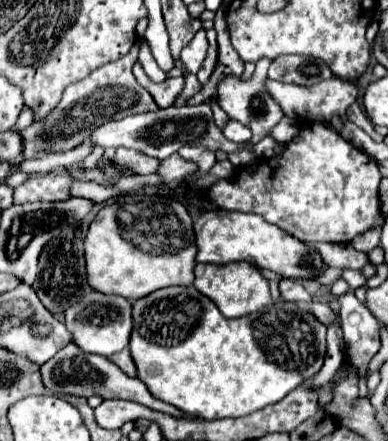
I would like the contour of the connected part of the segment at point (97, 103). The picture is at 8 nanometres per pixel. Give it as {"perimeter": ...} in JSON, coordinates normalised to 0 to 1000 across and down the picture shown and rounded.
{"perimeter":[[[343,102],[338,116],[322,129],[312,129],[307,138],[291,138],[291,143],[276,143],[276,147],[245,156],[229,175],[219,175],[204,188],[183,188],[168,202],[162,224],[137,247],[137,256],[121,261],[121,270],[95,274],[95,279],[75,283],[70,293],[49,297],[49,306],[59,311],[59,356],[85,361],[85,356],[95,356],[95,347],[111,347],[111,342],[116,347],[183,342],[214,324],[214,302],[224,302],[224,293],[245,293],[245,283],[265,283],[265,274],[410,247],[399,238],[394,220],[384,215],[384,206],[374,206],[338,166],[343,147],[353,143],[353,116],[358,116],[358,107]]]}

